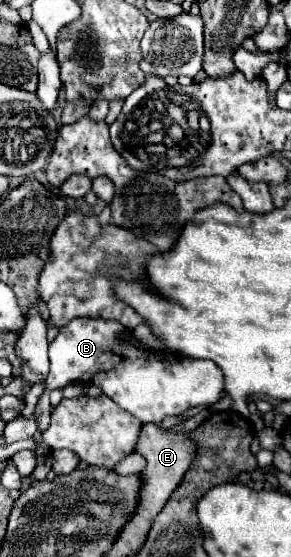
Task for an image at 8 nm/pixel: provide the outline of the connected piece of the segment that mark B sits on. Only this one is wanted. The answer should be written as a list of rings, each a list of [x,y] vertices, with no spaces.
[[[74,318],[60,328],[56,340],[50,344],[50,374],[46,378],[48,390],[64,388],[72,382],[86,382],[100,386],[120,408],[134,414],[142,424],[160,422],[166,416],[178,416],[188,408],[212,406],[224,394],[224,376],[212,360],[194,360],[172,354],[172,368],[160,352],[148,352],[120,340],[126,328],[112,320]]]

